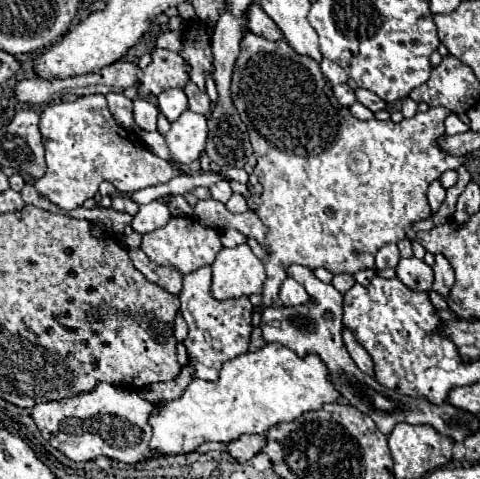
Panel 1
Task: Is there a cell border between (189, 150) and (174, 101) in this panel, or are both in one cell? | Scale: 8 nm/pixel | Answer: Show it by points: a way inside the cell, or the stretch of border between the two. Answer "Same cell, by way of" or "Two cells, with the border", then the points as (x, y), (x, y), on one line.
Two cells, with the border (171, 122), (176, 121), (176, 119), (178, 119), (178, 117), (180, 117), (180, 115), (184, 113), (184, 111), (189, 110)

